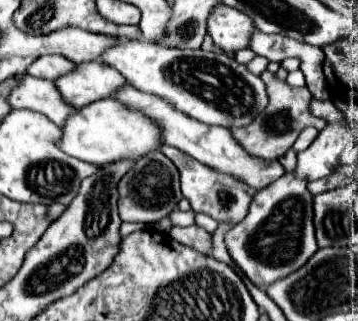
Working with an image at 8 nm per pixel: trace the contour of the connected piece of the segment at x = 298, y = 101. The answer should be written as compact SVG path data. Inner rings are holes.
M265 70L261 74L263 82L267 84L269 90L269 106L245 128L233 128L233 136L235 140L253 156L259 156L263 160L279 160L297 140L299 132L307 126L315 126L317 130L323 130L327 126L327 120L323 118L315 118L309 112L309 102L311 102L311 92L307 90L307 86L295 90L293 86L287 86L285 80L279 80L275 74L271 74L269 70Z

